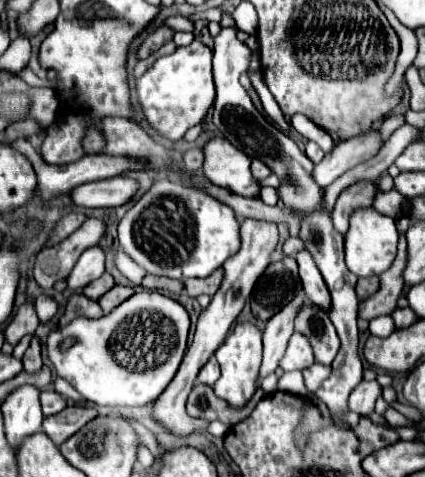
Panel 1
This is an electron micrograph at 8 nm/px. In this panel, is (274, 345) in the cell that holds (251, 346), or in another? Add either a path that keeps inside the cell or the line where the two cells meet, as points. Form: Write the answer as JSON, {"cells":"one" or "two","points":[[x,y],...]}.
{"cells":"two","points":[[259,383],[258,376],[260,366],[262,363],[262,352],[264,351],[264,345],[262,344],[263,327]]}

